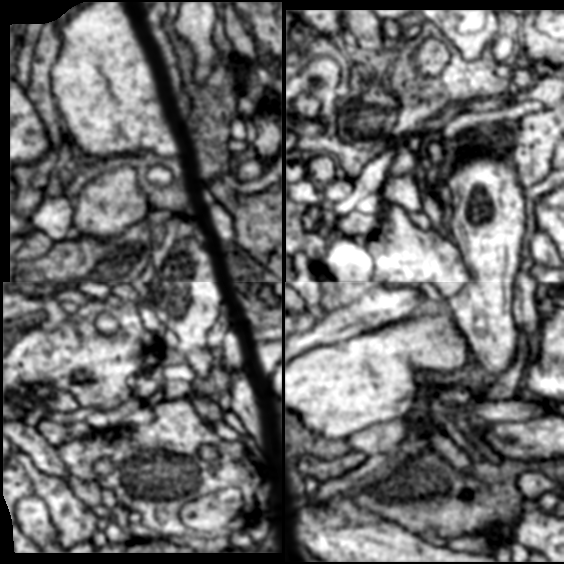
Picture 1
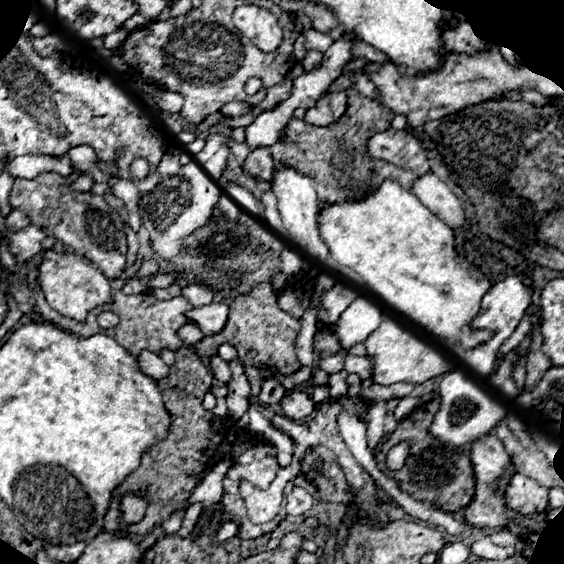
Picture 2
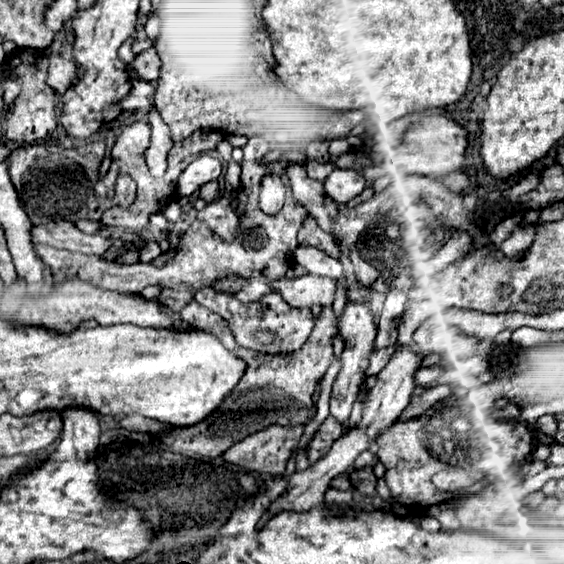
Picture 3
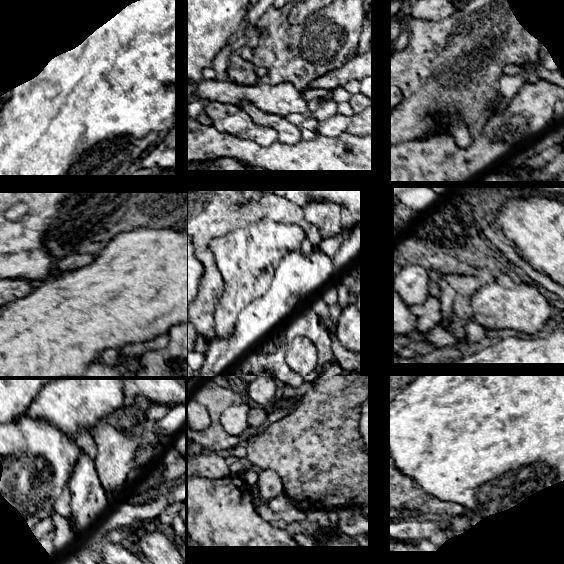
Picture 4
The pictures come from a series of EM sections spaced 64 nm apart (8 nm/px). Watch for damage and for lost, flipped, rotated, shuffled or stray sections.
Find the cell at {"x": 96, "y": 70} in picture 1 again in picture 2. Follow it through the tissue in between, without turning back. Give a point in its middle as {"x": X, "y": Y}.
{"x": 68, "y": 420}

